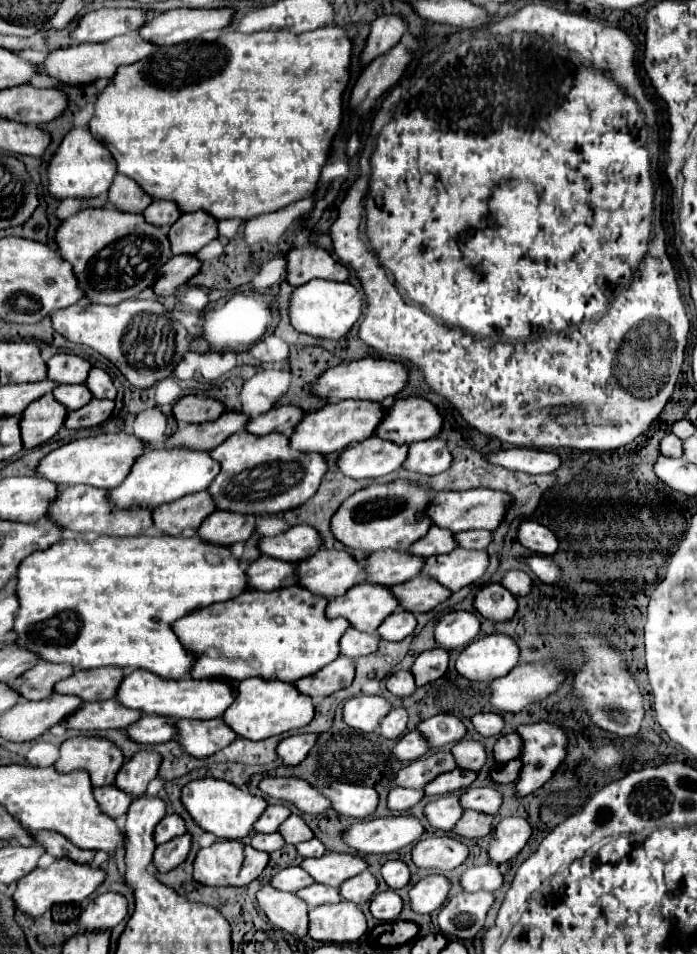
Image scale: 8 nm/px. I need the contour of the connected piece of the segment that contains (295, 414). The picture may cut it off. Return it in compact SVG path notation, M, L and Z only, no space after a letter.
M280 405L270 409L264 415L258 415L246 425L246 431L254 435L268 435L268 433L284 433L290 435L292 429L302 421L304 413L298 405Z

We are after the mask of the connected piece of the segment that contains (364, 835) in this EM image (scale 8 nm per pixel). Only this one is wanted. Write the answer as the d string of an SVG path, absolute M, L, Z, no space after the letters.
M390 815L356 821L344 835L346 843L360 855L392 853L420 841L424 827L414 815Z

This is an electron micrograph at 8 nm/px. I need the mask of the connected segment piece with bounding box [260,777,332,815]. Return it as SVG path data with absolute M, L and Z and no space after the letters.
M266 777L260 783L260 789L274 799L280 801L290 801L294 803L302 813L310 815L320 815L324 813L332 803L320 789L310 785L308 781L300 777Z

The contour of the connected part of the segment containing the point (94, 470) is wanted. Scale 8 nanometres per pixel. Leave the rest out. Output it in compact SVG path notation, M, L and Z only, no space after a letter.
M126 431L82 437L48 453L40 461L38 473L46 477L48 481L58 483L60 489L78 485L78 483L86 483L100 489L112 489L112 485L120 485L120 481L124 481L124 477L128 475L128 469L132 469L132 461L136 461L136 457L140 457L140 451L146 451L146 449L148 445L142 439Z

